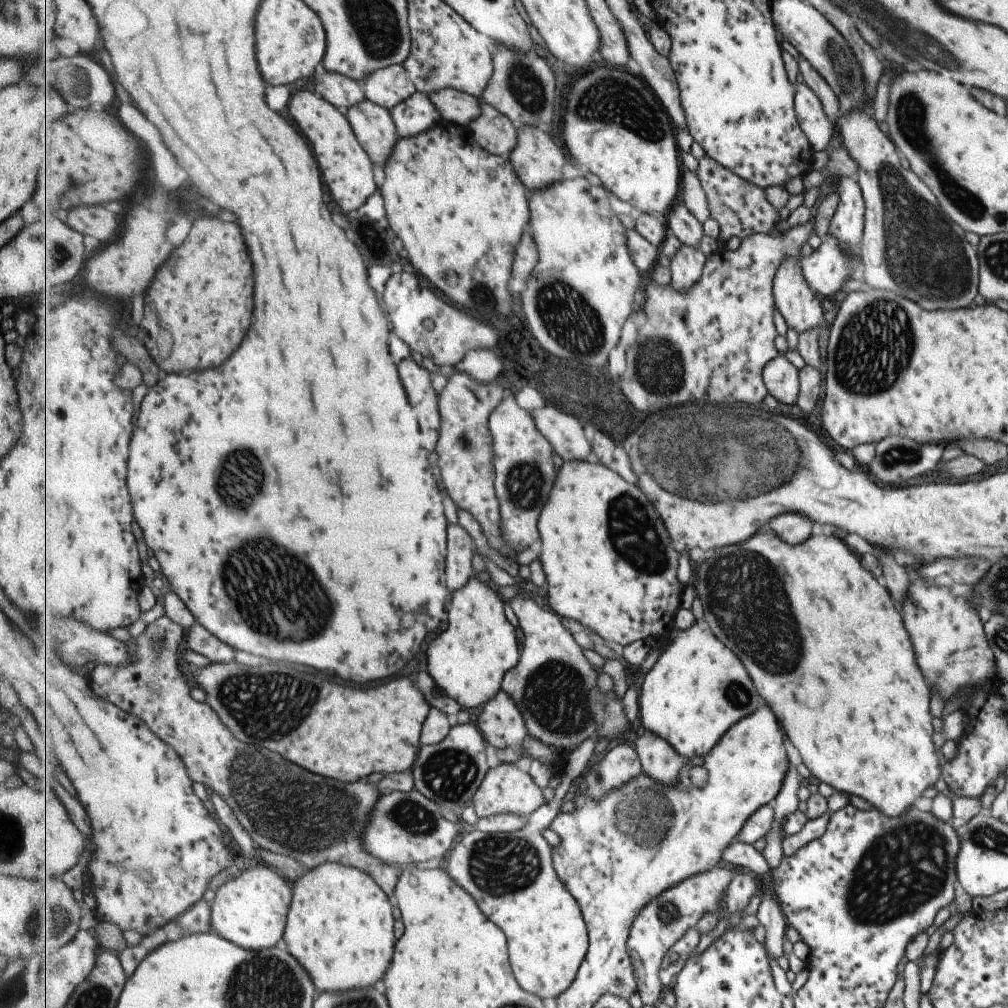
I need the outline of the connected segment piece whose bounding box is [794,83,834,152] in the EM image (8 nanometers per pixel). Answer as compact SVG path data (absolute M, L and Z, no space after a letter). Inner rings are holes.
M799 83L796 86L795 112L798 116L803 134L814 146L815 152L824 150L831 140L834 124L826 117L817 95L806 85Z

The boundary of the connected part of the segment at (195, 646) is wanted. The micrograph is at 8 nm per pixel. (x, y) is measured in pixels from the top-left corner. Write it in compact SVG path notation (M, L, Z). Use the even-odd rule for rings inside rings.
M197 622L189 628L187 644L193 651L207 657L211 663L235 660L235 650Z

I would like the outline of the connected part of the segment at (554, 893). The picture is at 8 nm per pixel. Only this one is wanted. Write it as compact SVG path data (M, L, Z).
M599 730L566 756L559 771L560 782L551 791L552 799L530 815L525 828L514 833L484 833L479 830L464 833L463 838L451 851L447 863L447 868L455 878L455 882L461 884L469 894L475 894L475 898L483 902L483 910L487 910L487 916L493 922L499 922L499 926L503 926L502 929L507 936L511 970L519 986L523 990L539 994L541 998L558 998L569 989L577 978L590 949L590 931L585 915L582 913L582 907L559 878L554 867L553 850L549 842L543 838L543 830L550 828L561 812L563 797L569 785L574 781L577 782L577 778L586 769L587 760L593 752L598 737Z

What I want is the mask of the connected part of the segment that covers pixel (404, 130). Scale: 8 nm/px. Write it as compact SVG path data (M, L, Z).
M415 93L390 111L399 135L405 138L422 134L442 121L440 112L425 93Z

